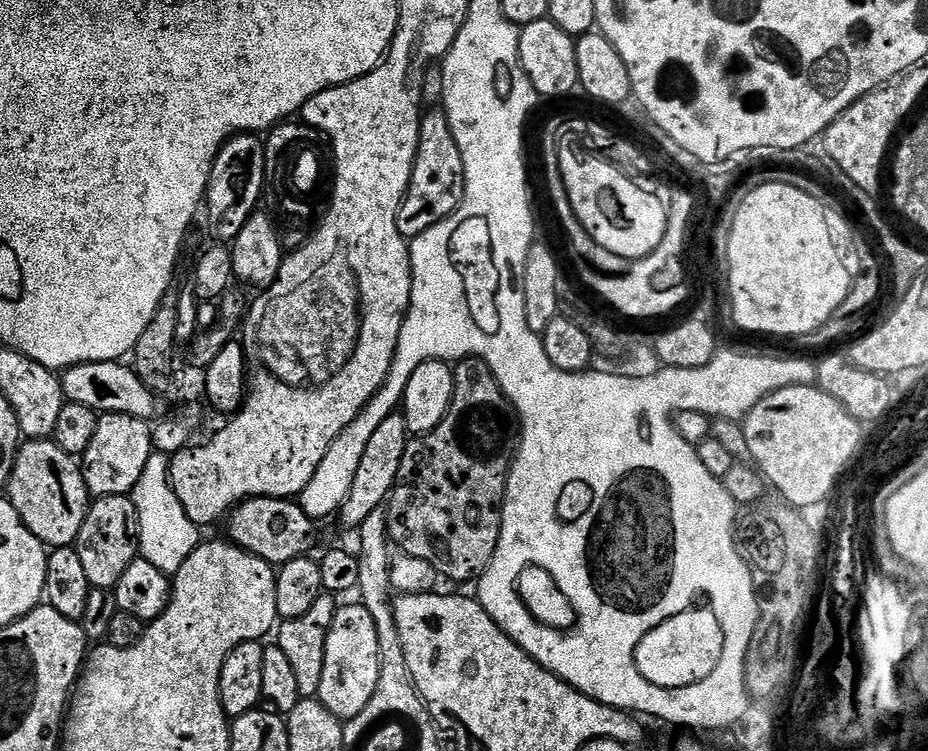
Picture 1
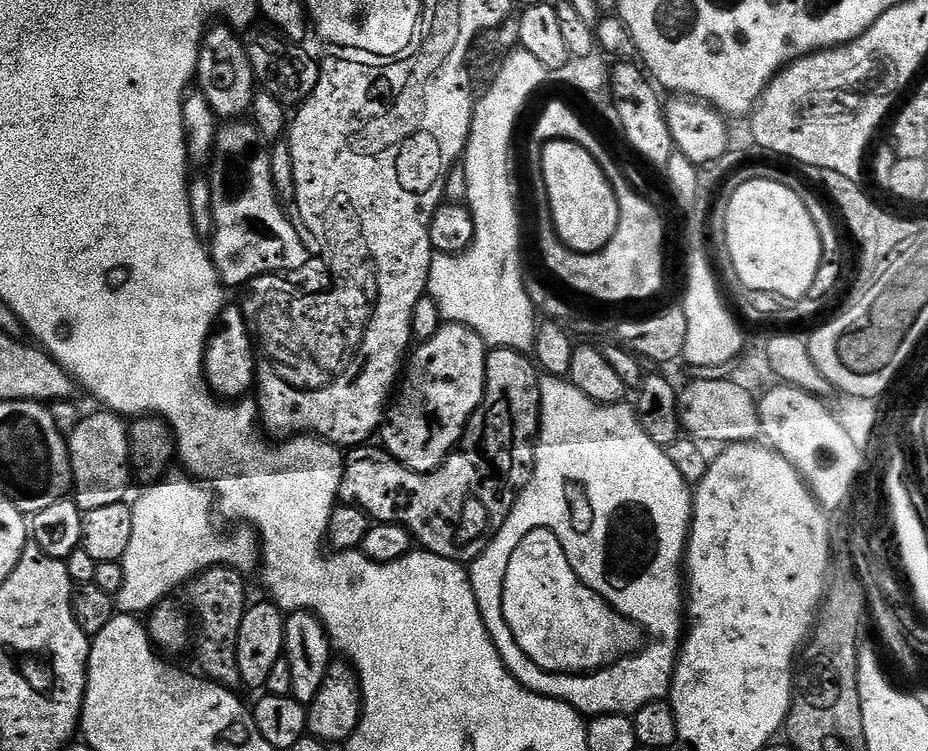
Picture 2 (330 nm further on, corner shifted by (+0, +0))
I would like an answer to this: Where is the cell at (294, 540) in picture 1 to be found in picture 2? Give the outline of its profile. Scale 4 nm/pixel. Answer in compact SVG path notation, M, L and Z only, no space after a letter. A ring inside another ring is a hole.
M492 348L486 358L486 383L484 383L484 397L477 406L476 413L468 419L468 426L464 430L464 437L459 445L449 454L433 472L415 472L404 464L398 463L389 452L383 447L376 446L356 446L347 453L344 466L344 477L340 483L340 494L338 497L340 504L349 504L355 508L360 508L364 513L377 524L397 524L402 526L413 538L413 541L423 551L450 558L454 562L467 565L476 560L486 550L486 546L496 537L496 531L506 522L508 515L512 513L512 508L516 504L516 499L520 497L520 491L530 482L532 471L536 465L536 441L540 434L540 382L537 365L531 355L519 352L513 348Z

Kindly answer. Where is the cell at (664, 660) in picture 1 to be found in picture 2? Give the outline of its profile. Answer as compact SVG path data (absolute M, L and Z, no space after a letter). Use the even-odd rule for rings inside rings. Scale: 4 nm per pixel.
M545 528L529 530L511 555L503 582L503 617L517 648L548 673L585 675L633 655L641 647L641 629L620 612L614 611L596 591L590 590L578 578L557 536Z

